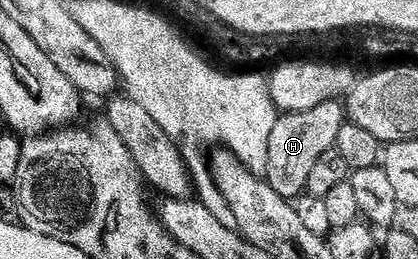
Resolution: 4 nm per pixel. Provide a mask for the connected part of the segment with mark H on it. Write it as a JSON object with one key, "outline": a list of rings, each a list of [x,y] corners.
{"outline":[[[340,100],[319,103],[319,107],[311,107],[311,111],[281,113],[275,123],[275,131],[271,131],[264,180],[284,200],[296,201],[305,193],[307,179],[315,167],[315,162],[322,155],[327,155],[327,151],[337,148],[339,131],[343,131],[346,123],[347,109]]]}

